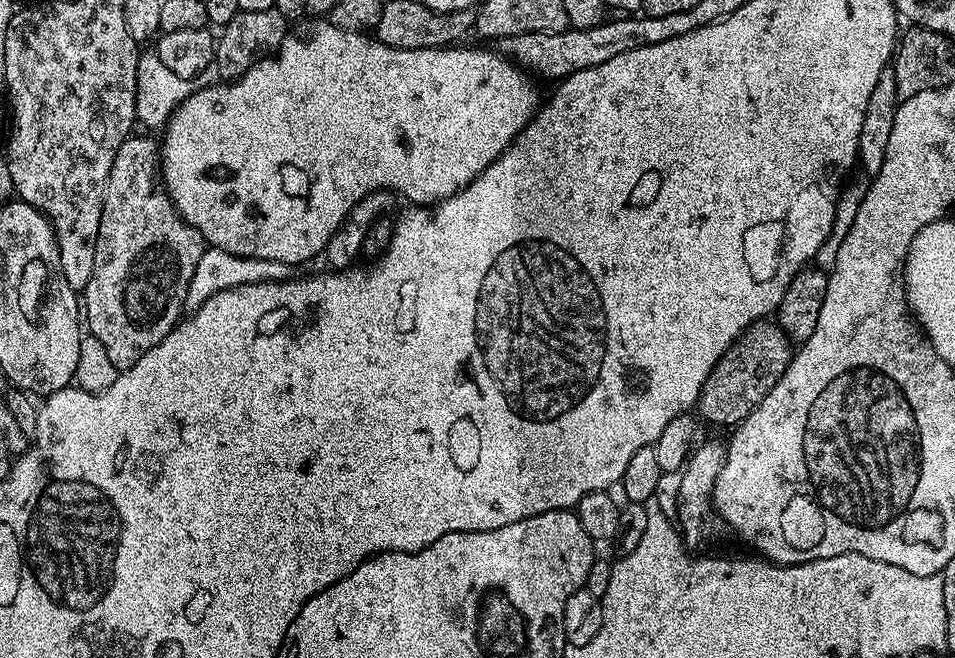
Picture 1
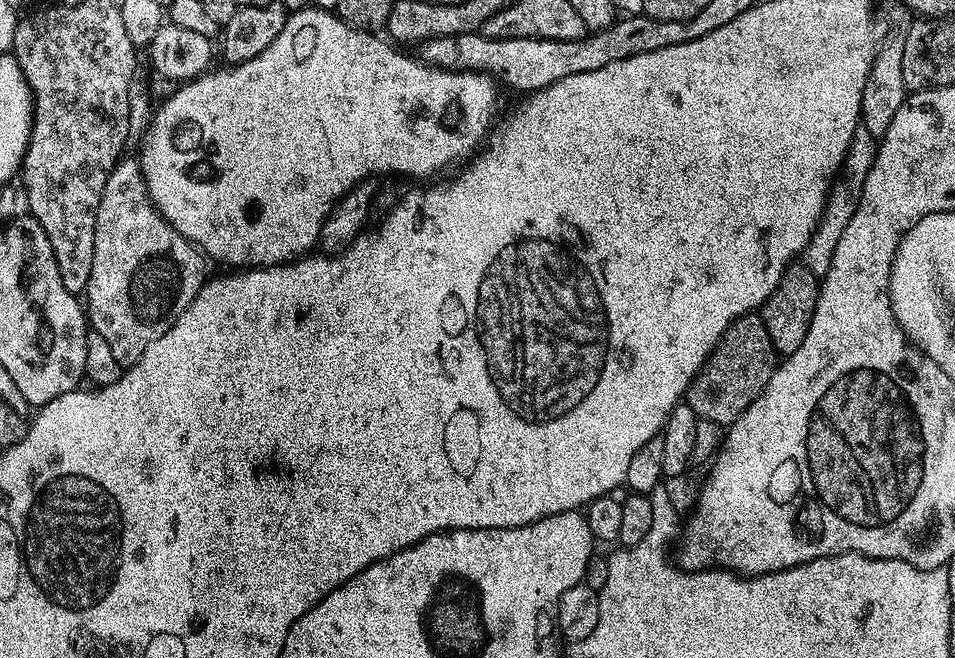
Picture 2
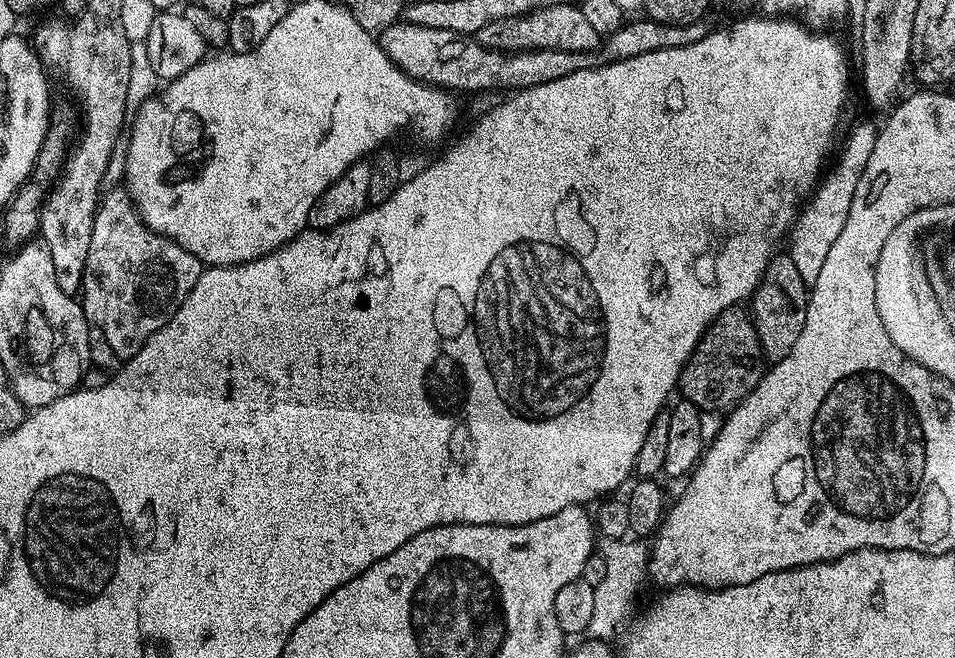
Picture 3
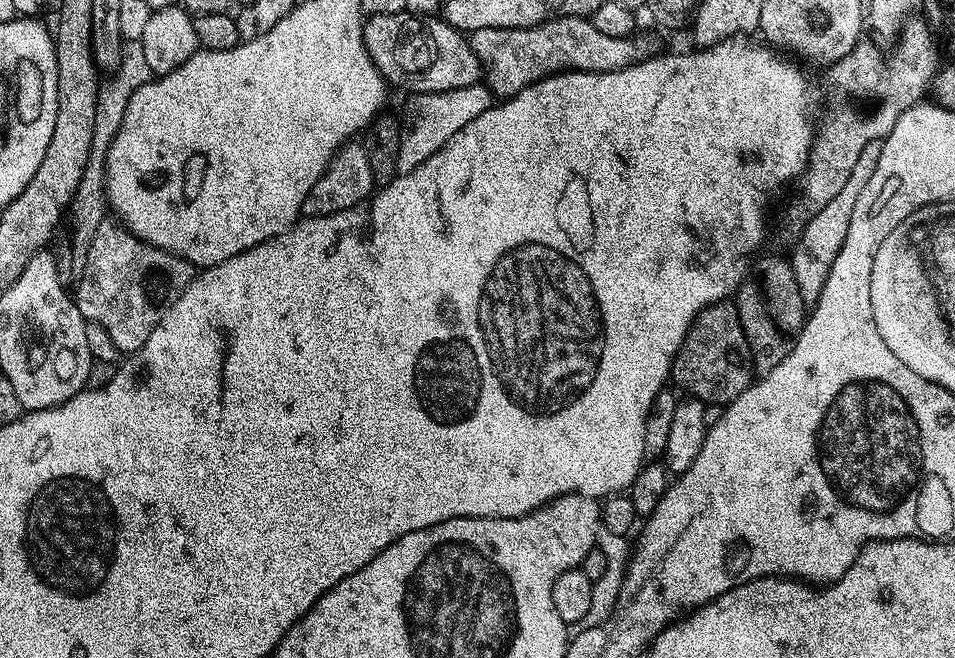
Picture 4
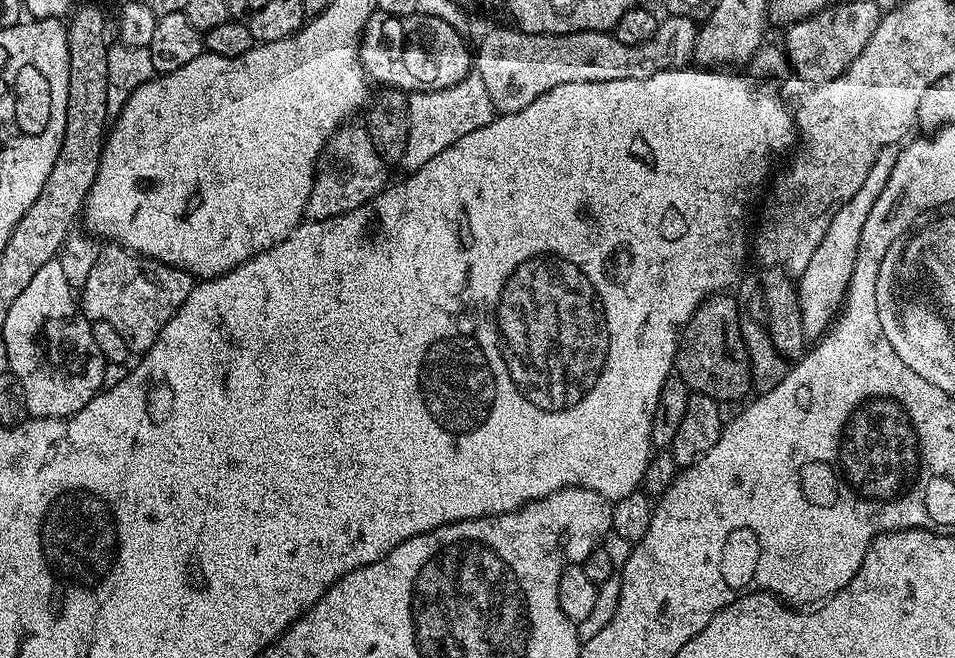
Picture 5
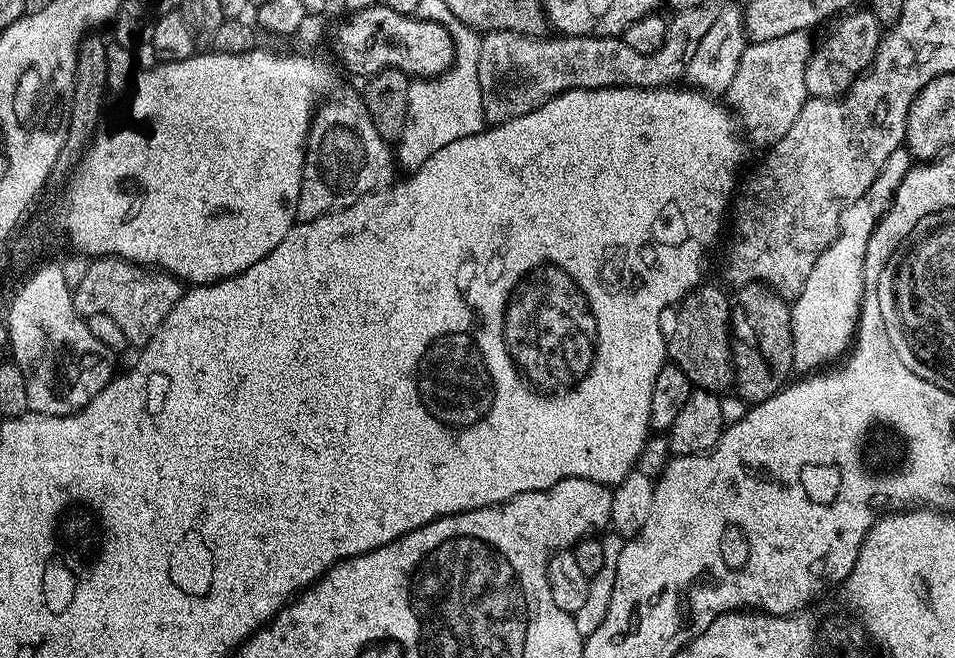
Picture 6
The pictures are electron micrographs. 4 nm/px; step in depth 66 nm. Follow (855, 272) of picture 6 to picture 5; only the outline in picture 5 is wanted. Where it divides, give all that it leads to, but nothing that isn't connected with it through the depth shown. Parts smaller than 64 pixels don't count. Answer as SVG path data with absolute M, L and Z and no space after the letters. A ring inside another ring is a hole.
M896 146L881 150L874 166L870 166L870 174L866 174L866 182L858 186L858 194L854 194L854 198L850 198L834 214L826 230L826 238L818 242L818 250L814 250L814 258L810 258L810 266L806 266L806 270L799 273L800 317L805 337L823 336L831 328L832 321L836 319L844 303L844 295L848 292L848 283L858 254L858 242L862 238L862 226L866 226L866 218L870 218L870 210L878 194L882 194L899 153L900 148Z

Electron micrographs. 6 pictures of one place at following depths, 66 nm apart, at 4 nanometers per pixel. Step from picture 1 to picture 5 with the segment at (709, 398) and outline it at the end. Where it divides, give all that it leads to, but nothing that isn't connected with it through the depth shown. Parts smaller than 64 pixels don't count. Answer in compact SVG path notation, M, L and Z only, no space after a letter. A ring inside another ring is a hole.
M717 294L708 297L694 310L678 336L675 375L686 382L689 393L706 394L718 402L724 400L743 401L748 388L753 387L752 365L748 362L748 351L740 329L740 305L735 295Z

